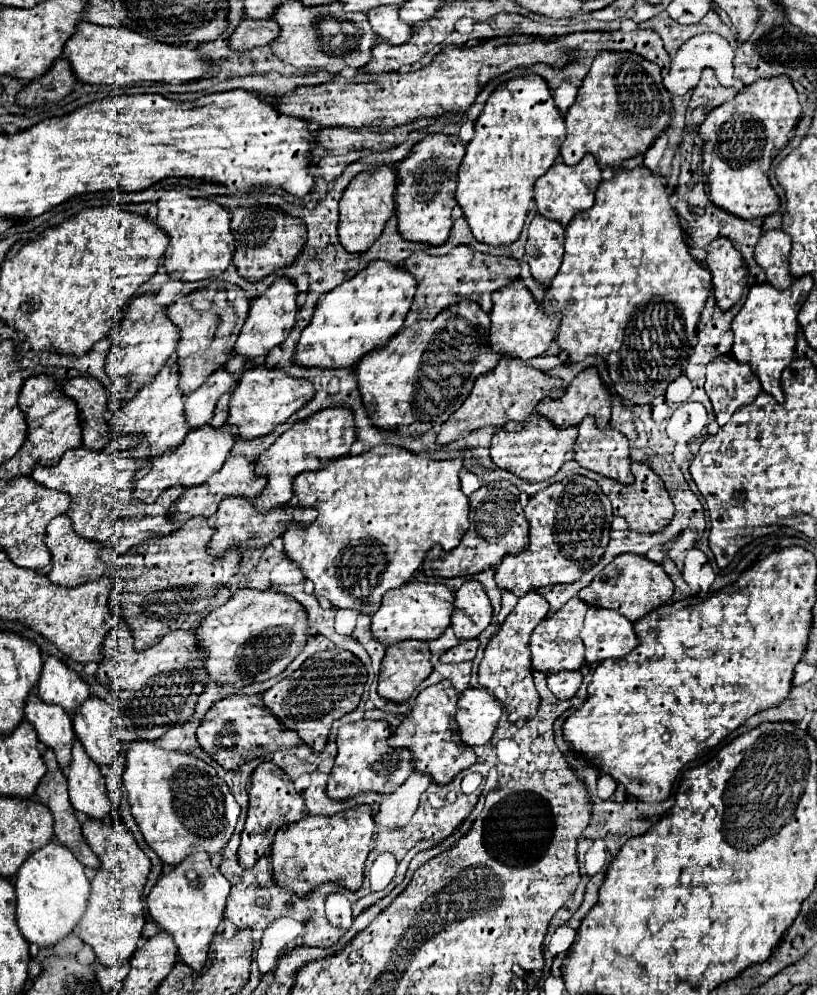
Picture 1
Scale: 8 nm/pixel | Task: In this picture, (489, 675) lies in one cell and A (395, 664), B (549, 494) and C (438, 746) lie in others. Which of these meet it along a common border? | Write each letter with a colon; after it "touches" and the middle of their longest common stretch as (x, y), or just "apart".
A: apart
B: touches (528, 591)
C: apart

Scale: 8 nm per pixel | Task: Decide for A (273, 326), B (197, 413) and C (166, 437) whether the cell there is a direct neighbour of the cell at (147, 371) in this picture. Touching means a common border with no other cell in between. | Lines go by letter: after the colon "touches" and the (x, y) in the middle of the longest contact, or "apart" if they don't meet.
A: apart
B: apart
C: touches (154, 375)

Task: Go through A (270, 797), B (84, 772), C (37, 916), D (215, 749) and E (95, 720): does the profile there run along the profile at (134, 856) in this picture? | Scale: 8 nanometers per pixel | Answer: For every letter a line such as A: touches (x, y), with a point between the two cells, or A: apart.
A: apart
B: touches (95, 817)
C: touches (85, 906)
D: apart
E: apart

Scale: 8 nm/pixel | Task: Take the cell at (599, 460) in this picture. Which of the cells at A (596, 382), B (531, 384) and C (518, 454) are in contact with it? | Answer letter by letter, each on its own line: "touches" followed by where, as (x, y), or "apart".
A: touches (595, 421)
B: apart
C: touches (574, 443)

